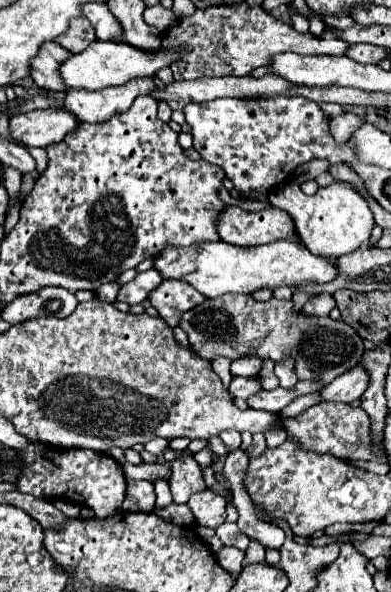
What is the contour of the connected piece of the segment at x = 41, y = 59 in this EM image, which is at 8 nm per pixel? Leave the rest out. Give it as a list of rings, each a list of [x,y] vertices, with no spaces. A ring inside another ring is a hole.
[[[47,42],[41,44],[37,56],[31,60],[31,78],[37,86],[45,88],[45,90],[55,90],[55,92],[63,92],[63,84],[59,84],[59,64],[63,58],[71,56],[65,48],[61,48],[55,42]]]

